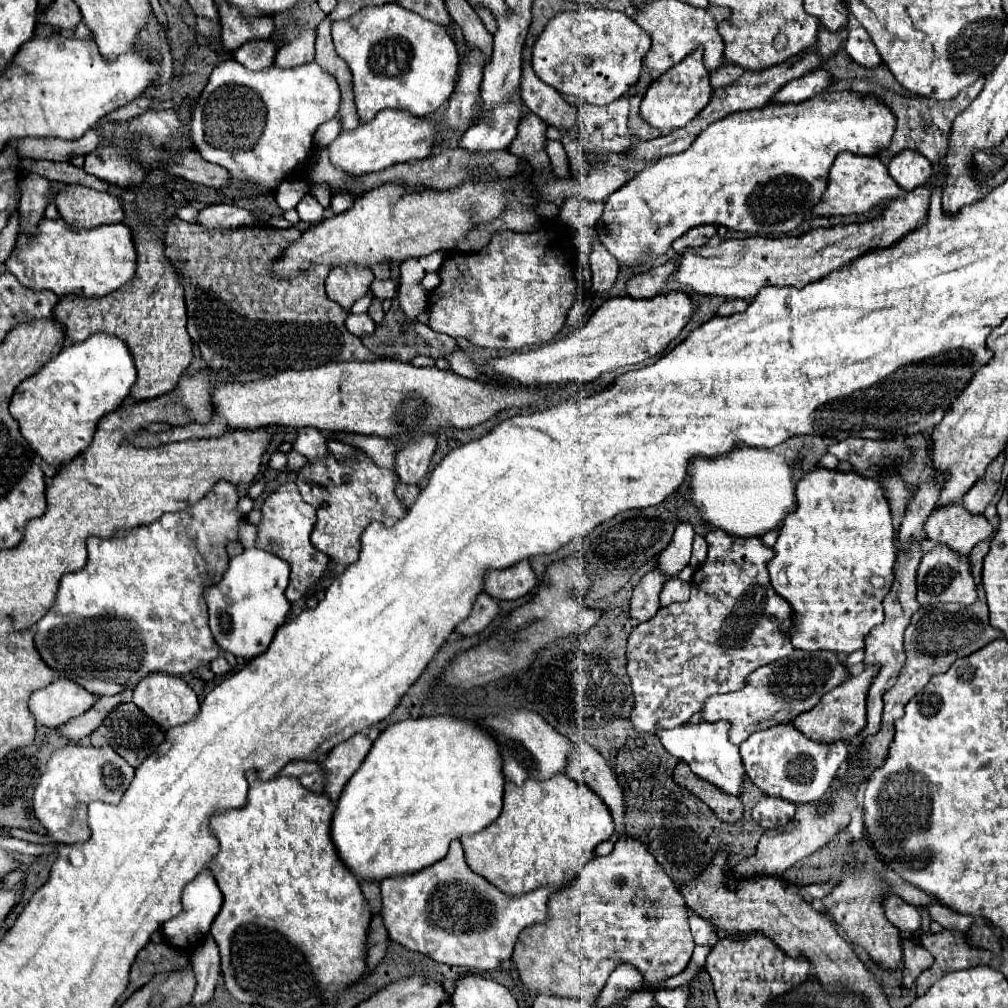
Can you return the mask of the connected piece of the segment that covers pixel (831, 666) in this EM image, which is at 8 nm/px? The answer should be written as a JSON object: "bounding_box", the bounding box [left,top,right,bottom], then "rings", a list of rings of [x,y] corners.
{"bounding_box":[702,651,848,745],"rings":[[[794,651],[792,655],[778,659],[774,663],[762,665],[752,671],[746,685],[740,691],[726,695],[712,695],[702,707],[702,721],[728,721],[730,723],[730,743],[740,745],[754,731],[762,731],[780,723],[794,721],[800,713],[816,707],[824,693],[832,691],[848,677],[848,669],[842,667],[838,657],[830,651]]]}

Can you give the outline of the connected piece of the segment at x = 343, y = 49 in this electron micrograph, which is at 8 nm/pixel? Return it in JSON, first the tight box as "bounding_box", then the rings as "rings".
{"bounding_box":[332,3,458,121],"rings":[[[398,3],[366,7],[346,21],[332,21],[332,39],[338,55],[348,63],[354,77],[354,101],[362,121],[372,121],[382,109],[406,109],[412,115],[426,117],[450,99],[458,79],[458,51],[446,27],[426,21]]]}

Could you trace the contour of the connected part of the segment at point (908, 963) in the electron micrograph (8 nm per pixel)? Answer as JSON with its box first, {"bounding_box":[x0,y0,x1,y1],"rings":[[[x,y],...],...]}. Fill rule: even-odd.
{"bounding_box":[902,939,934,987],"rings":[[[902,939],[902,959],[904,959],[904,985],[914,987],[914,981],[922,971],[926,971],[934,957],[922,945],[914,943],[912,939]]]}

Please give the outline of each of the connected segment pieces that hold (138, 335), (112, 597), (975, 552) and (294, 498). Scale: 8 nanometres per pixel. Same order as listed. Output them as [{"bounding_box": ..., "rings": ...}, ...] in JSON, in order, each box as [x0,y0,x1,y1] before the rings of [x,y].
[{"bounding_box":[54,225,192,401],"rings":[[[142,225],[134,231],[134,243],[138,253],[134,279],[104,297],[66,295],[54,307],[54,319],[64,325],[72,343],[86,341],[94,333],[110,333],[122,339],[130,347],[138,371],[130,395],[136,401],[146,401],[166,395],[178,385],[180,375],[192,361],[192,341],[186,331],[184,289],[164,255],[162,239],[148,225]]]},{"bounding_box":[36,481,242,697],"rings":[[[218,481],[210,493],[206,493],[198,503],[194,503],[190,509],[176,511],[176,513],[164,513],[158,521],[142,527],[134,527],[130,531],[116,531],[112,537],[102,539],[102,537],[90,537],[88,539],[88,563],[84,565],[82,571],[76,573],[66,573],[60,579],[60,591],[58,597],[52,605],[52,609],[36,623],[36,647],[44,659],[46,665],[50,665],[56,673],[56,677],[68,677],[76,683],[80,683],[86,691],[94,693],[96,697],[102,695],[116,695],[124,689],[134,689],[146,675],[150,673],[166,673],[166,675],[186,675],[196,671],[202,663],[204,667],[210,665],[212,659],[220,655],[220,647],[214,643],[210,627],[208,627],[208,609],[204,601],[204,587],[218,583],[218,579],[226,573],[228,567],[228,555],[226,555],[226,545],[230,541],[238,539],[238,525],[242,521],[242,515],[238,513],[238,491],[236,485],[228,481]]]},{"bounding_box":[970,535,994,581],"rings":[[[990,535],[990,537],[988,537],[988,539],[984,539],[982,543],[978,543],[978,545],[972,549],[972,553],[970,553],[970,567],[972,567],[972,575],[974,575],[974,579],[976,579],[976,581],[980,581],[982,561],[984,561],[984,557],[986,557],[988,549],[990,549],[990,541],[992,541],[992,537],[994,537],[994,535]]]},{"bounding_box":[256,483,330,603],"rings":[[[284,483],[272,495],[266,497],[260,511],[262,521],[258,523],[256,547],[278,555],[290,565],[290,585],[286,589],[286,597],[294,603],[322,577],[326,565],[330,563],[330,559],[322,551],[316,551],[310,543],[310,533],[316,523],[316,509],[302,501],[296,483]]]}]

